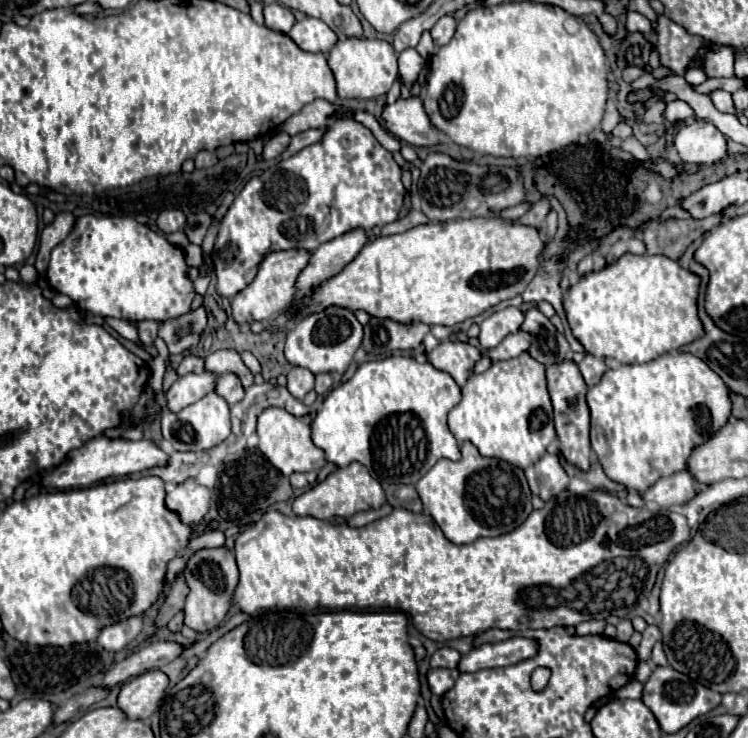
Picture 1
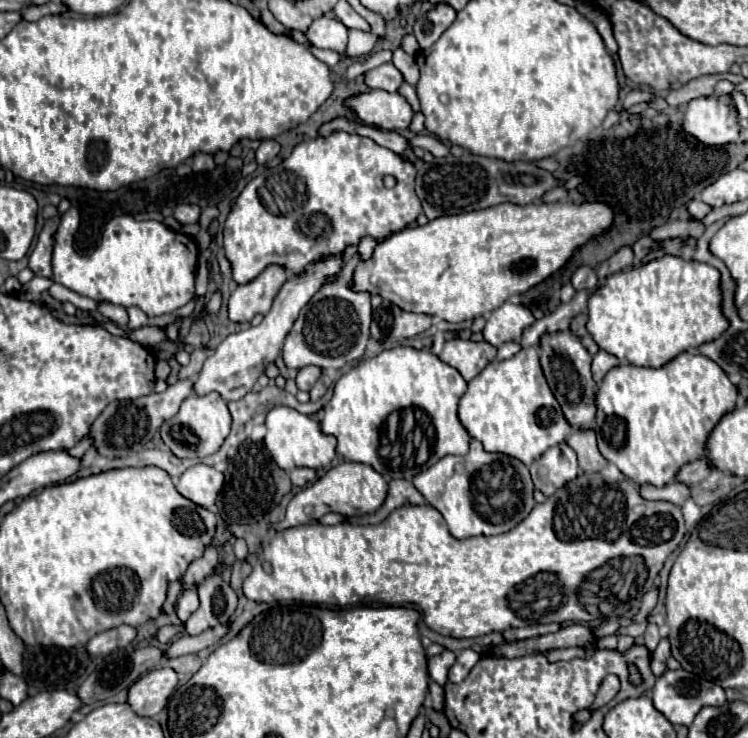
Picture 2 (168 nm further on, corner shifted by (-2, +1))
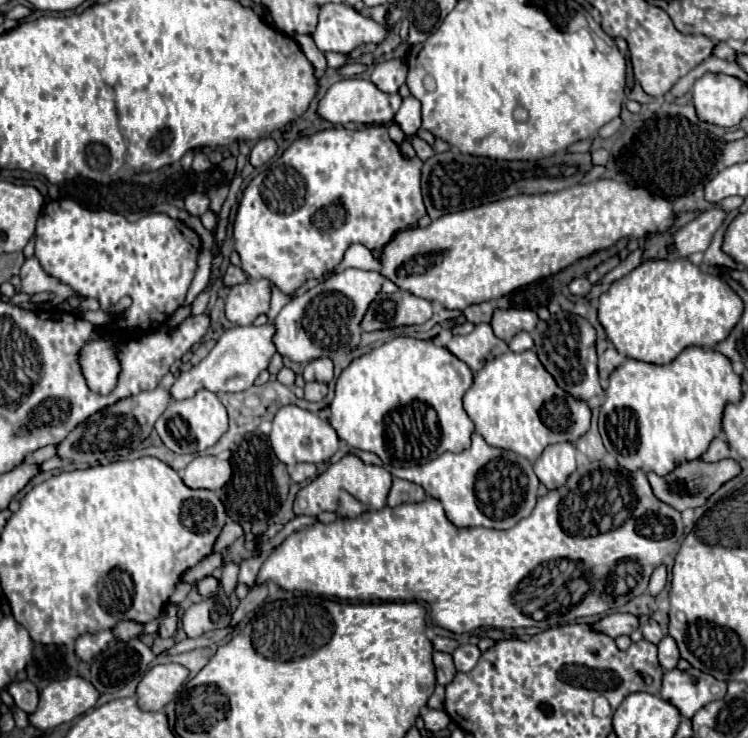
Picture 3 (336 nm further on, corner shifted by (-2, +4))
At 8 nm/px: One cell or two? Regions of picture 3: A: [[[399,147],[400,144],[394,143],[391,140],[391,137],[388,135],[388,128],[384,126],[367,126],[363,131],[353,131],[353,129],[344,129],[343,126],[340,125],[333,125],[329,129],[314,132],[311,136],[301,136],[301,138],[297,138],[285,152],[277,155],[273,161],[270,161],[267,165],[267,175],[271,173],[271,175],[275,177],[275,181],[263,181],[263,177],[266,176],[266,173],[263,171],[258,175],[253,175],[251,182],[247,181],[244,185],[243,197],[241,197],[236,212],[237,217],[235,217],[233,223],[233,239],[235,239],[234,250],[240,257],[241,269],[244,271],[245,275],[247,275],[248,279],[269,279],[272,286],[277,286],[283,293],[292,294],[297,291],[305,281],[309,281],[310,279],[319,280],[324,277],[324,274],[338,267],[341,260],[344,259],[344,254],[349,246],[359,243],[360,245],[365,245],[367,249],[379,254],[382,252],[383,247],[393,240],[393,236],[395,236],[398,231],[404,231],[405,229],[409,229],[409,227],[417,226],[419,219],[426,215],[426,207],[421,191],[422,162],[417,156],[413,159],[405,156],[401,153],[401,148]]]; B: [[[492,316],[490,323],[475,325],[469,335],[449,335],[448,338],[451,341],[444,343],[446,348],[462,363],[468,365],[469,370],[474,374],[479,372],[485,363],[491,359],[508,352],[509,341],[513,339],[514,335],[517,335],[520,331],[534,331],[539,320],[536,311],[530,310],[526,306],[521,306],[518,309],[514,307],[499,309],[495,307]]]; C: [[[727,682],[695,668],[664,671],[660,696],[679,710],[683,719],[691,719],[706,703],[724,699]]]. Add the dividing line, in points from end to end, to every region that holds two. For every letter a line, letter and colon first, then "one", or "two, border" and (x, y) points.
A: one
B: two, border (490, 323), (492, 332), (507, 344)
C: one

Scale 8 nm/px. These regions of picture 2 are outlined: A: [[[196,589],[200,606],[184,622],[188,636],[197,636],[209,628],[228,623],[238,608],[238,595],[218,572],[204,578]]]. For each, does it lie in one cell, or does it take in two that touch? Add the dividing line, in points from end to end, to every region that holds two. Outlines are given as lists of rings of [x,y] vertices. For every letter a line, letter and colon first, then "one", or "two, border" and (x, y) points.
A: one

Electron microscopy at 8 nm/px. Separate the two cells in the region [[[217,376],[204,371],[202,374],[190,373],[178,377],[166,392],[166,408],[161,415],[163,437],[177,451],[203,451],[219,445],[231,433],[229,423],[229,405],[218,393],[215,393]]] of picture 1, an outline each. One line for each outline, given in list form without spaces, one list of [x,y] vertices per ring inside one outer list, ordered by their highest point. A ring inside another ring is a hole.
[[[204,371],[202,374],[190,373],[178,377],[165,394],[167,402],[165,409],[177,412],[187,405],[196,403],[204,395],[215,390],[216,380],[216,374],[208,371]]]
[[[215,390],[204,395],[202,399],[192,405],[183,407],[180,411],[173,412],[168,409],[163,410],[161,415],[161,427],[163,427],[163,437],[177,449],[177,451],[203,451],[219,445],[225,441],[231,433],[231,423],[229,423],[229,405]]]

